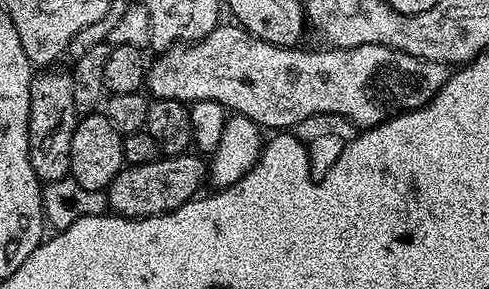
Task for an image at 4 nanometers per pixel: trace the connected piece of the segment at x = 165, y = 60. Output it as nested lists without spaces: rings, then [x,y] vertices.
[[[219,23],[202,40],[183,42],[159,51],[158,57],[155,60],[153,57],[146,69],[145,91],[155,100],[212,100],[222,104],[231,113],[247,116],[266,130],[290,130],[304,122],[304,118],[325,112],[333,116],[344,116],[351,124],[365,130],[404,112],[423,108],[452,75],[449,65],[416,58],[388,46],[326,46],[323,52],[301,52],[303,49],[298,46],[278,48],[239,28],[237,23],[229,23]]]

